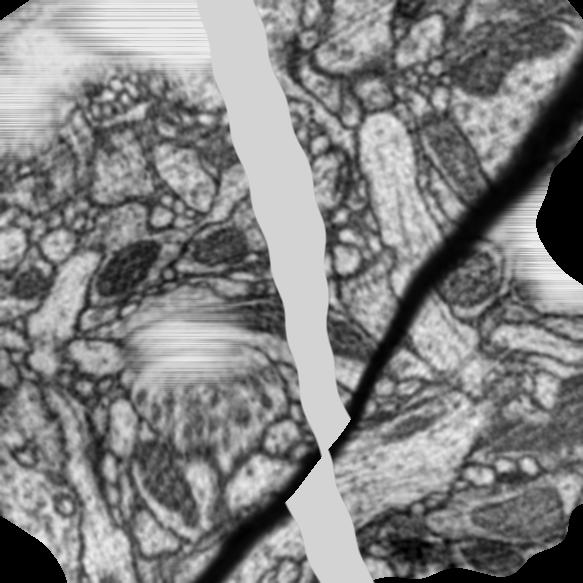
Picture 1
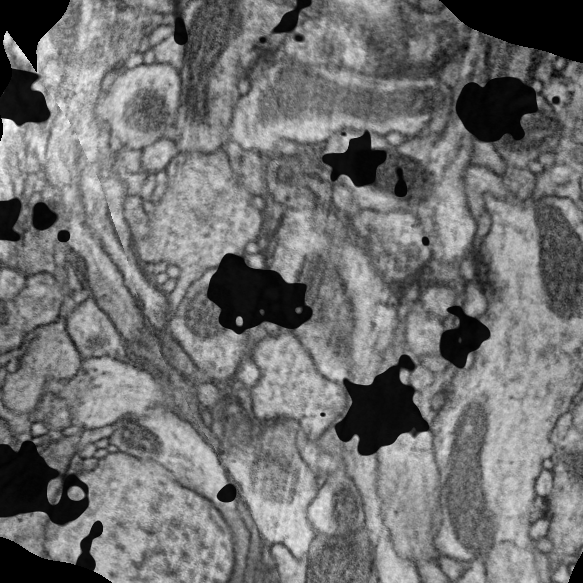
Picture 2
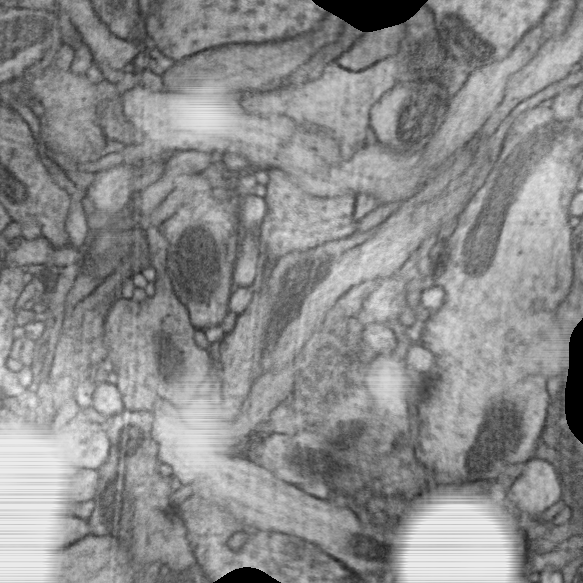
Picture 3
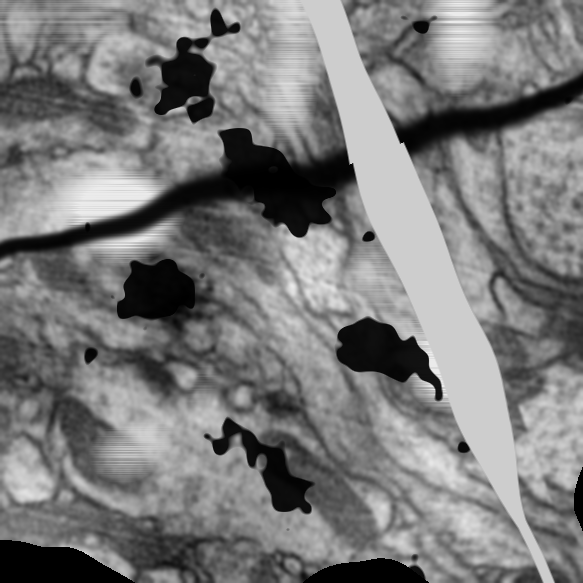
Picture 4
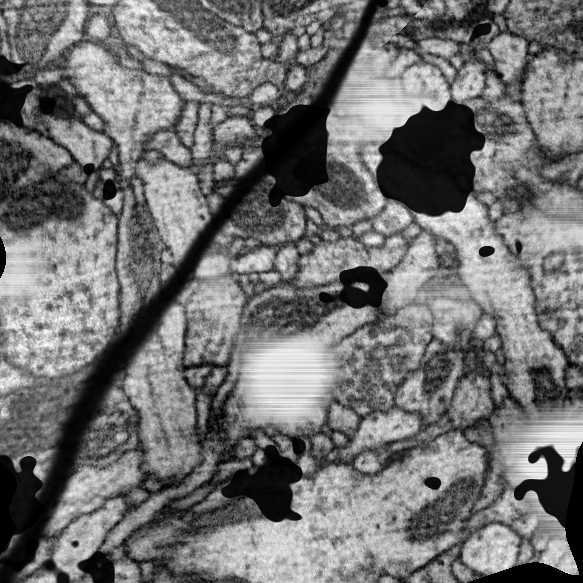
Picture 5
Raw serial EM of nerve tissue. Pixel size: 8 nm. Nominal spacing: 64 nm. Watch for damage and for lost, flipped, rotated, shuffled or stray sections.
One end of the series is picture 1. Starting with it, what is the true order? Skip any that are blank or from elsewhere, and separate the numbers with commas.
1, 5, 3, 4, 2

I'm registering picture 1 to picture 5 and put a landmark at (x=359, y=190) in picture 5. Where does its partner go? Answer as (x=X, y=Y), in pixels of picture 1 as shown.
(x=111, y=283)

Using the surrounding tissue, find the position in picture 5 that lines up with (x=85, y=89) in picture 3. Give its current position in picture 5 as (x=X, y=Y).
(x=113, y=111)

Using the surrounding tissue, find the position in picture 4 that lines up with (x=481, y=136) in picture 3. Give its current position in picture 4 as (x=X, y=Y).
(x=375, y=453)

